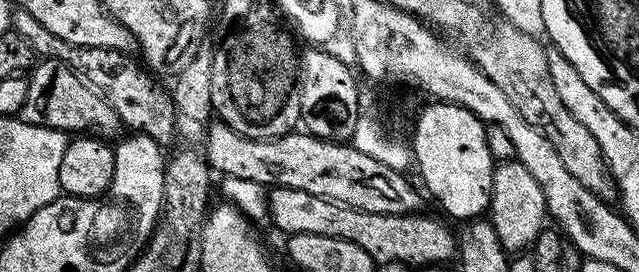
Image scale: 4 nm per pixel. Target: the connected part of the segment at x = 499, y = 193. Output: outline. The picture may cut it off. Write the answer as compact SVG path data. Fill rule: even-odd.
M516 160L498 163L493 172L491 202L488 206L489 221L497 232L497 238L509 254L526 251L534 244L545 226L547 205L537 180L523 164Z

